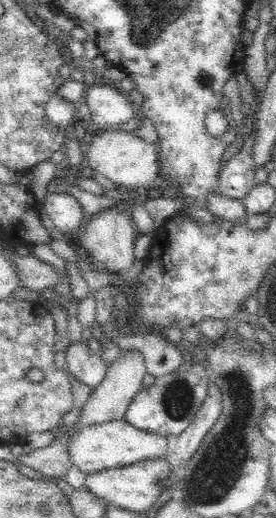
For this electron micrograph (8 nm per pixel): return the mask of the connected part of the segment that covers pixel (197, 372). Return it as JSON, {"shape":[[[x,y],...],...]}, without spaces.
{"shape":[[[201,356],[201,361],[197,359],[195,363],[184,361],[175,371],[155,378],[154,383],[148,388],[142,387],[129,403],[124,419],[133,427],[143,431],[163,436],[179,436],[191,425],[195,413],[203,405],[208,393],[207,385],[209,385],[209,376],[203,357]]]}

